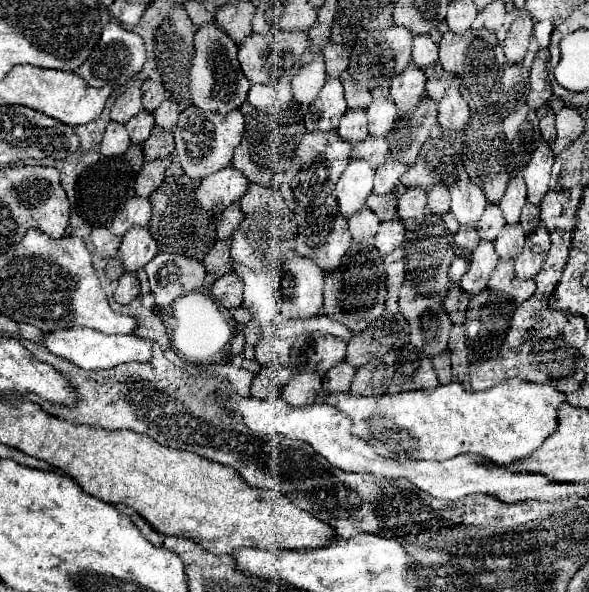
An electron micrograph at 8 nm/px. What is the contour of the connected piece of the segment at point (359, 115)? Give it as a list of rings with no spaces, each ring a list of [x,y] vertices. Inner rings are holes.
[[[348,109],[346,115],[340,121],[338,135],[342,137],[342,141],[350,141],[350,145],[360,143],[368,135],[366,111],[362,111],[362,109],[356,109],[356,111],[354,109]]]

